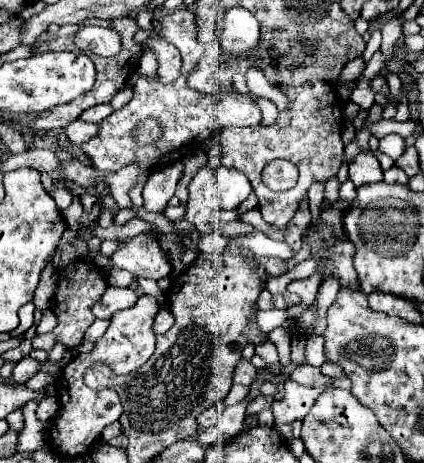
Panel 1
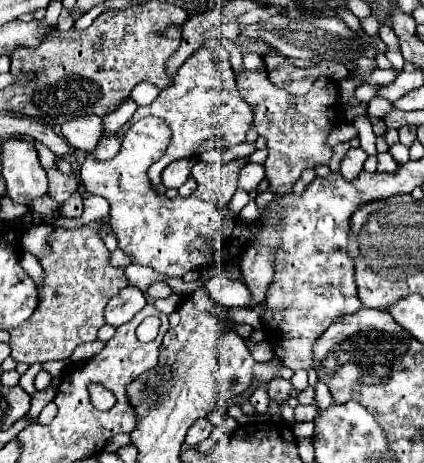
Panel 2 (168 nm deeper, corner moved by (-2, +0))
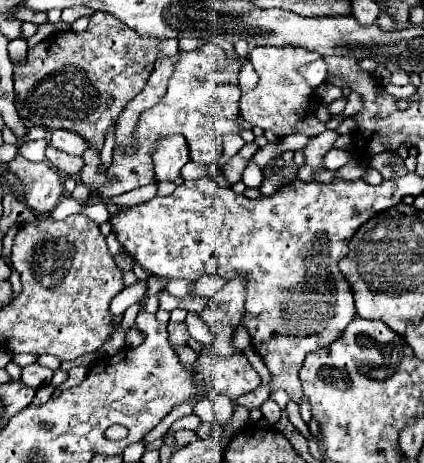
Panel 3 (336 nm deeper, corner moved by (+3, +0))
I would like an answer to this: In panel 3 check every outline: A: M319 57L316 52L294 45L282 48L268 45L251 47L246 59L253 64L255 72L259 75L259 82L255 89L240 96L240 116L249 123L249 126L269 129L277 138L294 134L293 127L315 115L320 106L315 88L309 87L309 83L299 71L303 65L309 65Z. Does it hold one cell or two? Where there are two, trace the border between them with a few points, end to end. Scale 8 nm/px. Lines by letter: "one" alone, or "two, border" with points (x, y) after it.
A: one

